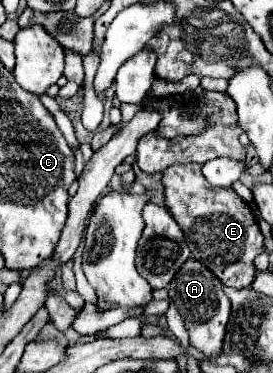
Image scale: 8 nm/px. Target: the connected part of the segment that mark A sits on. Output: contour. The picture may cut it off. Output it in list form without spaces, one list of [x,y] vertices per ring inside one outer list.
[[[187,258],[185,264],[179,268],[171,284],[167,286],[169,298],[175,302],[185,328],[189,332],[189,342],[203,354],[219,354],[223,346],[223,336],[225,336],[225,326],[229,320],[231,312],[231,302],[223,292],[223,282],[201,262]]]

